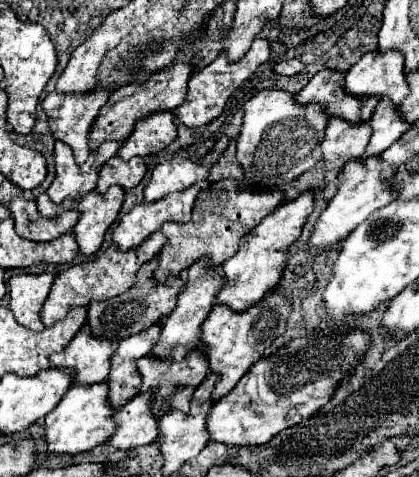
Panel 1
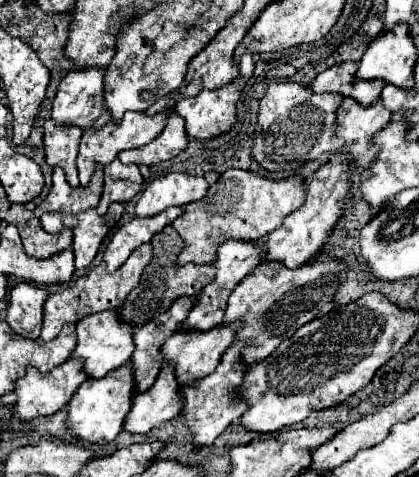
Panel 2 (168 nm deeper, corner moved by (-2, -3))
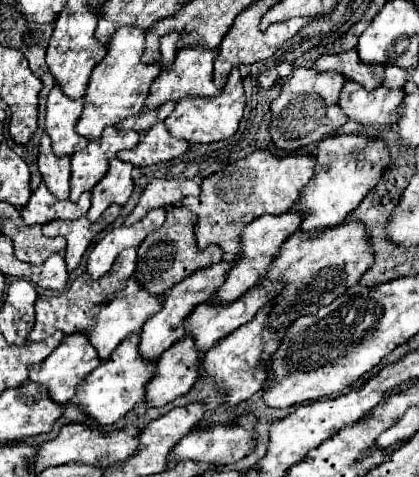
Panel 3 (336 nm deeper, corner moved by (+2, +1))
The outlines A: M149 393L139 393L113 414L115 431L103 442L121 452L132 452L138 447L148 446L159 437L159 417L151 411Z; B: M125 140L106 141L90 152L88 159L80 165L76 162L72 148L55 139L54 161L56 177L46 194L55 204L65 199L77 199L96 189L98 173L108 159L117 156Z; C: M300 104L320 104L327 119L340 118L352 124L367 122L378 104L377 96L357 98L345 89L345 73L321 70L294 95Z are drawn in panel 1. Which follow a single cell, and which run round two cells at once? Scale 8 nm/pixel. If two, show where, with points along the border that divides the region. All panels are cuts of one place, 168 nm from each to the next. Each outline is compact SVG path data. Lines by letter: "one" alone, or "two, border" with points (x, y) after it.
A: one
B: one
C: one

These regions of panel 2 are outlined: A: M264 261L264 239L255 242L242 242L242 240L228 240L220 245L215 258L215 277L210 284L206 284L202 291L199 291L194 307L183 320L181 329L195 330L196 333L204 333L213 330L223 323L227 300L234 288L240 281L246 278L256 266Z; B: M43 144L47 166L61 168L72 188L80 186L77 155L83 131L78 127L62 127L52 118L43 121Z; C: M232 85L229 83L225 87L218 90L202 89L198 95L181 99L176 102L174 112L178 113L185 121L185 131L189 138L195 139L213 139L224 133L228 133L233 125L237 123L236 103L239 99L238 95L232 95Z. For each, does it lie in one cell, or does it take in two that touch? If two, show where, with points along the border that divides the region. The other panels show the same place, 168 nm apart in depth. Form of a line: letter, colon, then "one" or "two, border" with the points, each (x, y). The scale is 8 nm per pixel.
A: one
B: one
C: one

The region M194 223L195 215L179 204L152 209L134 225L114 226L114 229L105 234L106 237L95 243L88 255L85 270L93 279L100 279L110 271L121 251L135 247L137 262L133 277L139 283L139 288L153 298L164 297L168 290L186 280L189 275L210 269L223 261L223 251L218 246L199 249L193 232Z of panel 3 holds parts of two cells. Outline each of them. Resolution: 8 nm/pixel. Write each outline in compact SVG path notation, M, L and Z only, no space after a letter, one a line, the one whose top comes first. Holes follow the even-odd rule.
M179 204L165 208L166 220L162 227L153 231L137 248L137 262L133 277L139 283L139 288L153 298L161 298L172 287L177 286L189 275L199 270L210 269L223 261L223 251L218 246L201 250L196 244L193 232L195 215Z
M163 207L152 209L145 217L134 223L134 225L119 224L105 234L100 241L94 244L88 255L86 272L93 279L100 279L110 271L118 255L126 248L138 248L142 240L153 231L162 227L166 220L166 211Z

